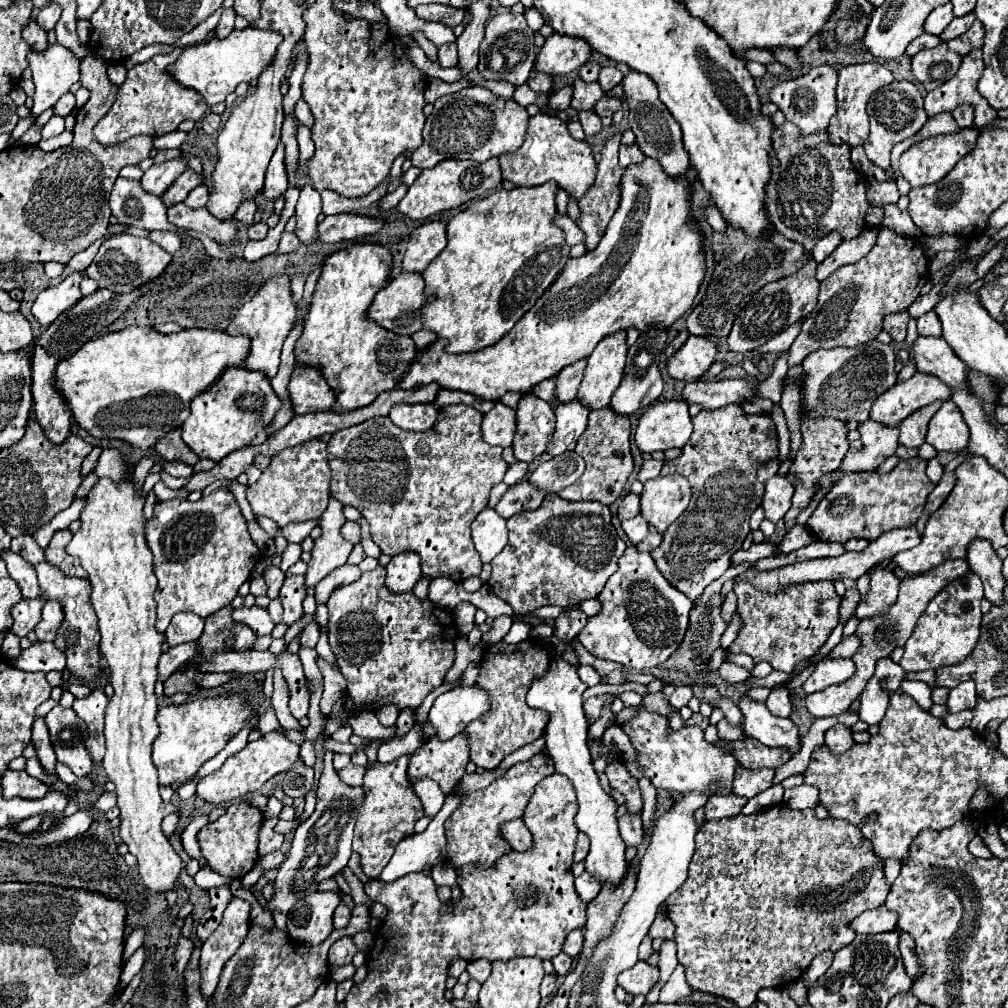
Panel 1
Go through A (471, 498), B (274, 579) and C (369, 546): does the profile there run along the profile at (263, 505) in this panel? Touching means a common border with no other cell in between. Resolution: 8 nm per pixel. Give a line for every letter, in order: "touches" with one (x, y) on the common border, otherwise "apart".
A: touches (330, 470)
B: apart
C: apart

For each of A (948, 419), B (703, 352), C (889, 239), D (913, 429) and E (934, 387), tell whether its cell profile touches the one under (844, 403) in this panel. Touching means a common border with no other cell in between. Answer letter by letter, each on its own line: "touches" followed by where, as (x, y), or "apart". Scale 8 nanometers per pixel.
A: apart
B: apart
C: touches (836, 346)
D: apart
E: touches (879, 396)

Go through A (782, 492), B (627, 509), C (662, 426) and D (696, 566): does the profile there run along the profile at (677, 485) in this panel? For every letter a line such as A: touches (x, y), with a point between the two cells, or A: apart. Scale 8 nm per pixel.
A: apart
B: touches (639, 505)
C: apart
D: touches (689, 499)

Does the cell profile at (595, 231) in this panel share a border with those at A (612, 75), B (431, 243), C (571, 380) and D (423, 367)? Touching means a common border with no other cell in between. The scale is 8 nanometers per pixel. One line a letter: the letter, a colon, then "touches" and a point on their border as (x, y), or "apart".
A: apart
B: apart
C: apart
D: touches (614, 212)

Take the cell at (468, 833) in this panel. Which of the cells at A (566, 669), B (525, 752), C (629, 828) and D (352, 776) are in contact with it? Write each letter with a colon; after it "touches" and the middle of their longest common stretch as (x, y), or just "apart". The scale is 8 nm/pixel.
A: touches (551, 760)
B: touches (525, 761)
C: apart
D: apart

